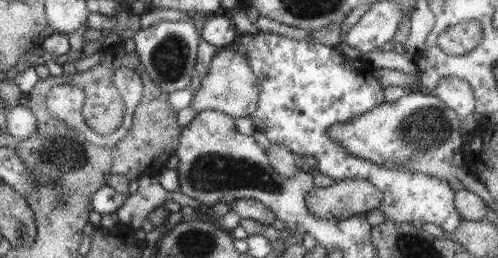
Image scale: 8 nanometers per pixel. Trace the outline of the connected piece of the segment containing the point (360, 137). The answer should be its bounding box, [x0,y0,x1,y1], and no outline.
[328,90,464,182]

